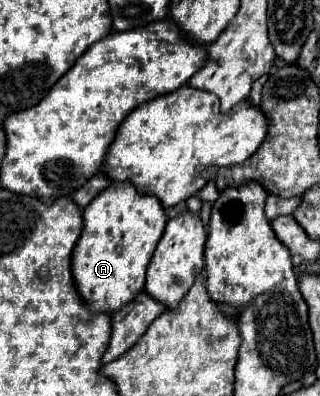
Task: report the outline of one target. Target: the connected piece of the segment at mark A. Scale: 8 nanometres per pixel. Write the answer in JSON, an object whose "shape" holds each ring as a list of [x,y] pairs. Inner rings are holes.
{"shape":[[[116,181],[92,199],[92,203],[84,209],[82,217],[84,217],[84,231],[74,247],[76,261],[72,261],[74,283],[84,303],[92,311],[108,311],[108,313],[120,311],[128,301],[132,301],[132,297],[136,297],[140,289],[144,289],[148,263],[166,227],[164,207],[154,195],[140,195],[130,181]]]}

